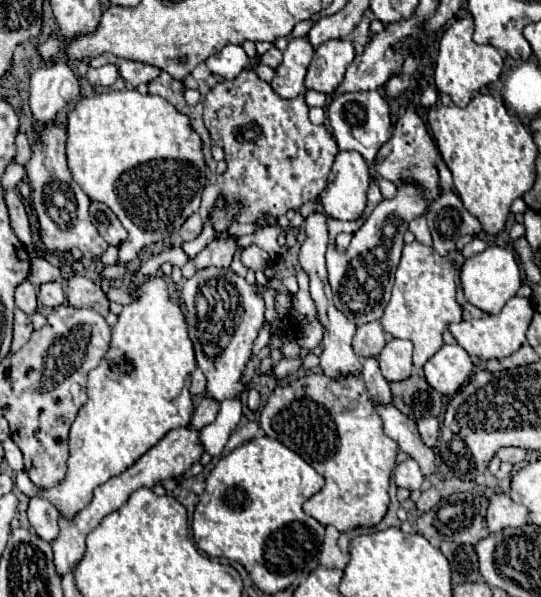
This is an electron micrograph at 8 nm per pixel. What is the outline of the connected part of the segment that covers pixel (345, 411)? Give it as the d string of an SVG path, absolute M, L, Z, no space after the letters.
M310 373L294 383L278 385L260 411L260 427L324 475L326 485L304 503L308 515L338 531L374 527L382 521L390 503L388 483L398 443L384 433L360 377L336 383L324 373Z

